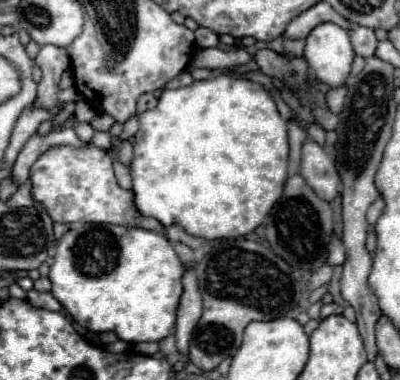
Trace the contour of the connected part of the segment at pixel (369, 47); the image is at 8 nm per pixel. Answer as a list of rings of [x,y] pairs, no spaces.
[[[357,26],[353,32],[351,32],[351,42],[353,42],[353,50],[355,54],[363,56],[363,58],[369,58],[375,54],[377,50],[377,36],[371,28],[365,28],[365,26]]]

